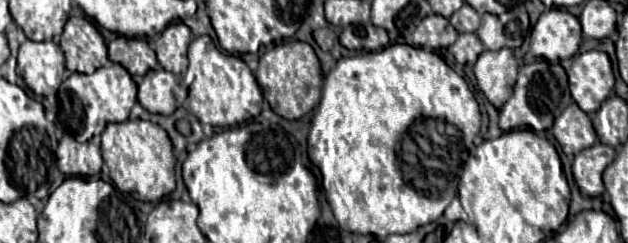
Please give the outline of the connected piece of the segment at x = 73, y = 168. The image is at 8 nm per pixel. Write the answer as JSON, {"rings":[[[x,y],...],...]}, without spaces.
{"rings":[[[64,136],[58,144],[56,158],[58,158],[58,168],[66,176],[86,176],[88,174],[88,152],[86,144],[76,142],[72,136]]]}

